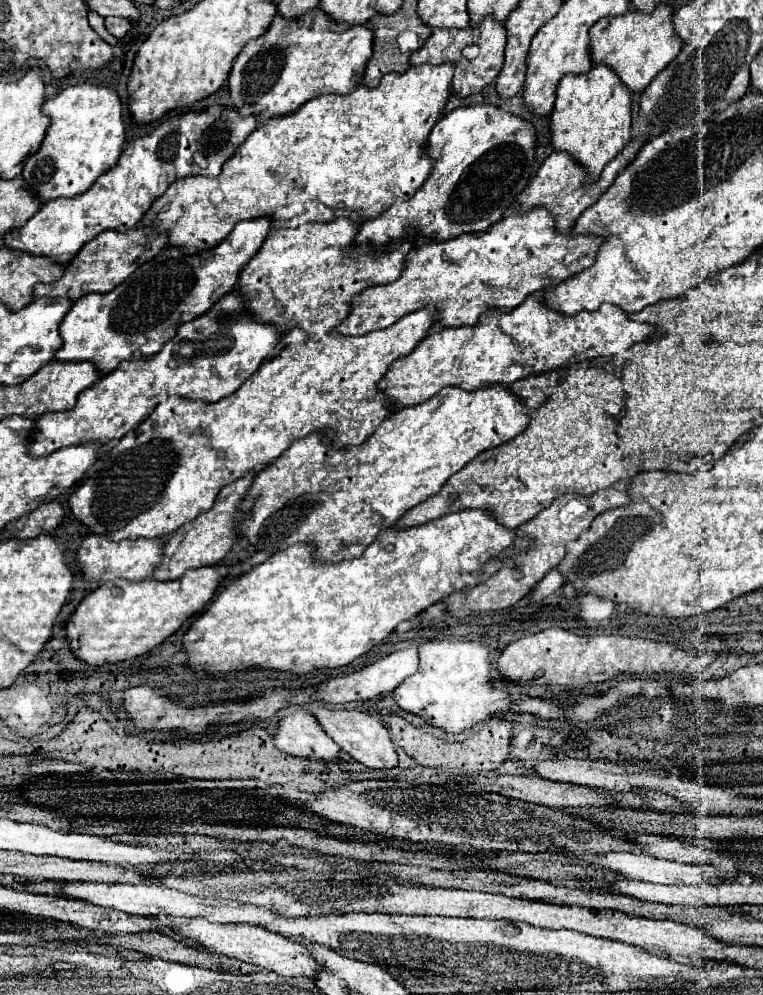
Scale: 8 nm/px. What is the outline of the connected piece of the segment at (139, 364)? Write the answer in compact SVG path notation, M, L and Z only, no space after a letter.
M232 291L202 317L182 323L178 335L170 339L152 359L136 355L132 361L122 361L118 369L102 375L92 387L82 391L76 407L40 415L34 423L28 455L42 457L70 445L106 445L114 439L122 439L166 397L216 403L218 399L232 395L266 357L276 355L280 351L278 341L278 329L274 325L256 323L244 309L244 301L238 291Z

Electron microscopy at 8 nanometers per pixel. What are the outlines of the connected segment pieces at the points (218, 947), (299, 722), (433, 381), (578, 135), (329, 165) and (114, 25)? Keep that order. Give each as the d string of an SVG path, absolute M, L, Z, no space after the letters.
M176 917L172 921L178 923L178 935L190 937L190 939L198 941L200 945L204 945L206 949L214 951L214 953L220 953L220 955L226 955L226 957L236 957L236 959L246 961L246 963L254 963L254 965L258 965L262 969L268 969L268 971L274 971L278 975L316 979L318 971L322 969L322 965L318 965L314 961L310 951L306 953L306 947L302 947L300 943L296 943L292 939L286 939L278 933L264 931L262 927L218 925L218 923L210 923L206 919L184 919L184 917Z
M294 711L278 723L272 737L274 745L294 757L308 757L324 763L340 761L340 747L308 711Z
M528 297L522 305L512 309L510 313L490 311L480 317L480 323L474 327L456 327L456 329L442 329L430 337L426 337L410 355L396 359L394 365L390 365L388 375L380 381L380 389L386 397L386 407L390 411L400 411L404 407L412 407L418 403L428 401L432 395L438 395L444 387L460 387L466 391L482 389L486 385L512 385L518 379L530 377L530 375L542 375L546 369L562 369L570 363L582 363L586 359L596 357L614 357L622 349L632 347L638 341L644 341L654 331L648 323L630 321L628 315L606 303L598 311L580 311L574 317L560 315L556 311L550 311L540 297Z
M594 67L586 75L566 75L556 89L556 103L550 115L550 135L554 151L570 151L574 159L598 175L622 147L630 141L632 99L618 75L608 67Z
M450 63L410 67L404 75L384 75L374 89L360 85L348 95L314 97L296 113L270 119L264 127L260 125L252 131L240 149L222 165L222 173L216 179L184 177L174 181L144 215L142 227L166 233L170 247L182 247L186 255L194 255L230 235L236 223L254 217L270 217L270 231L296 229L304 223L340 217L354 219L354 215L358 215L362 223L374 219L382 215L386 207L392 207L398 197L410 199L426 181L432 161L426 159L422 151L430 129L440 119L450 97L452 73L454 67Z
M106 17L106 29L116 39L122 39L130 31L130 21L128 19L122 19L122 17Z

